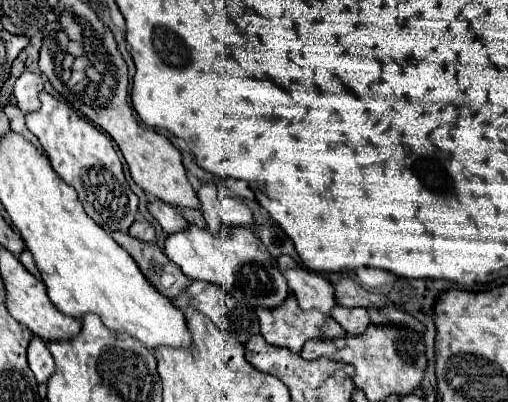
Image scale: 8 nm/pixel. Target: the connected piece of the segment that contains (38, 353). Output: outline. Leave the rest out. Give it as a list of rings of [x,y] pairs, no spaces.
[[[32,335],[28,345],[28,365],[34,371],[38,383],[46,383],[54,371],[54,359],[46,349],[46,343],[36,335]]]

